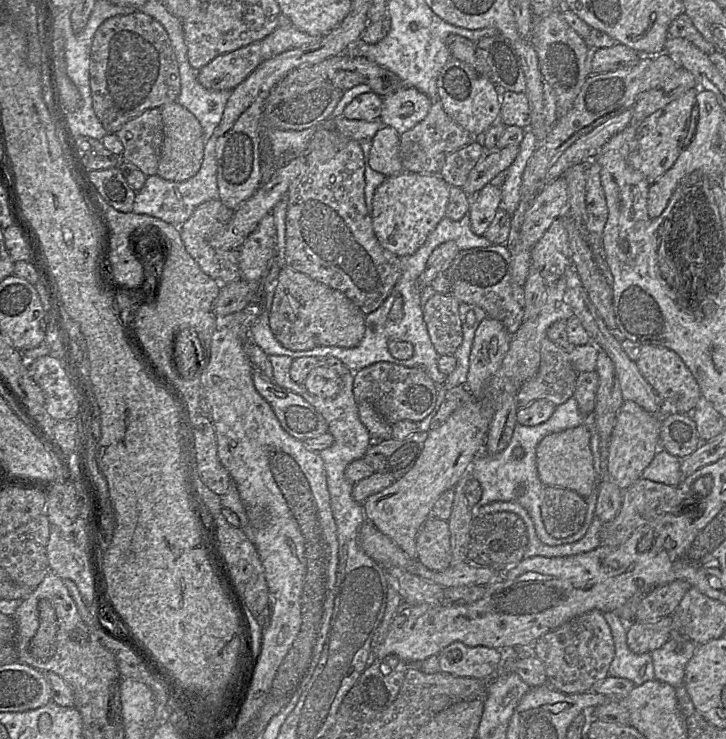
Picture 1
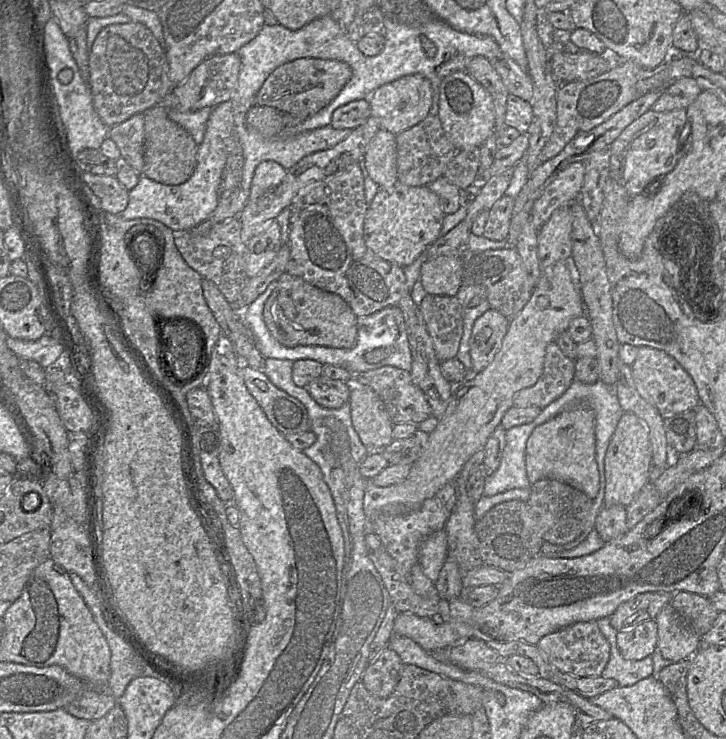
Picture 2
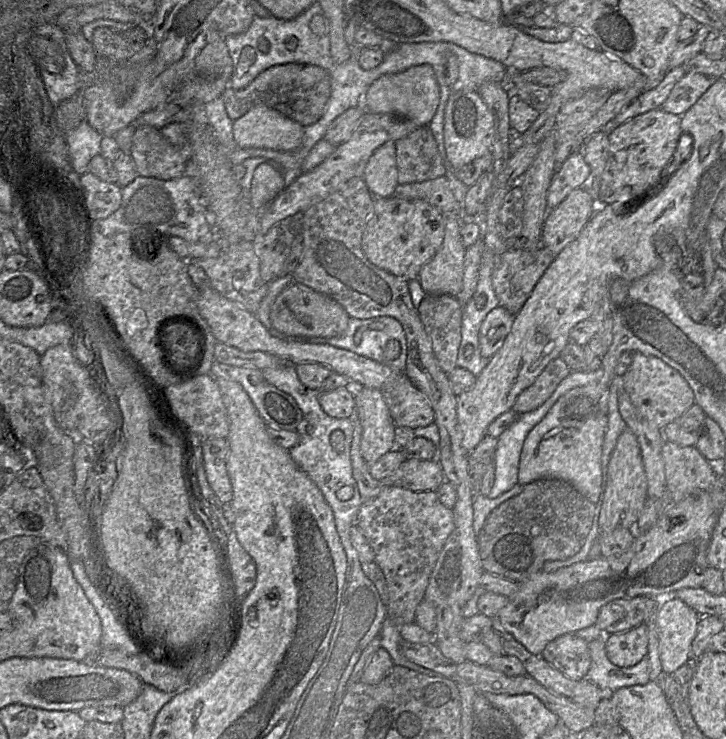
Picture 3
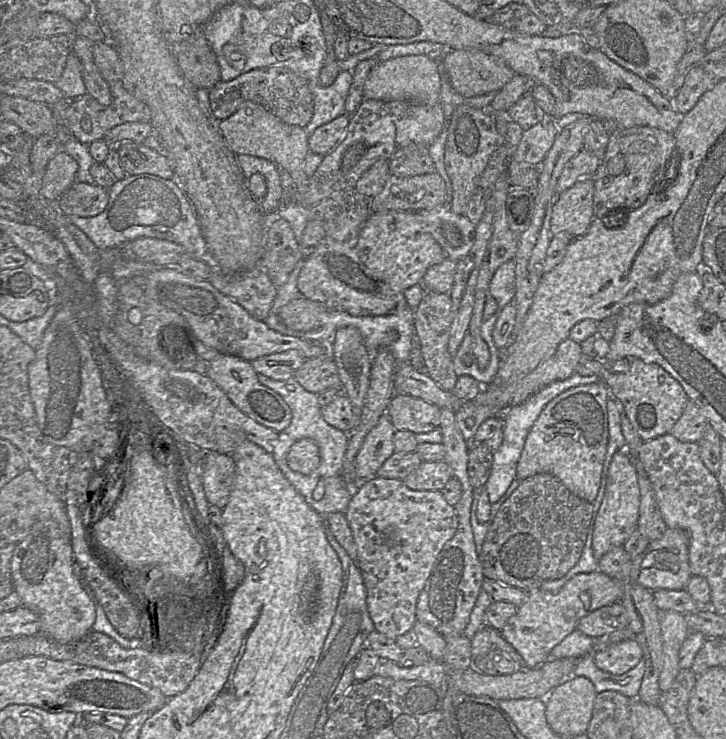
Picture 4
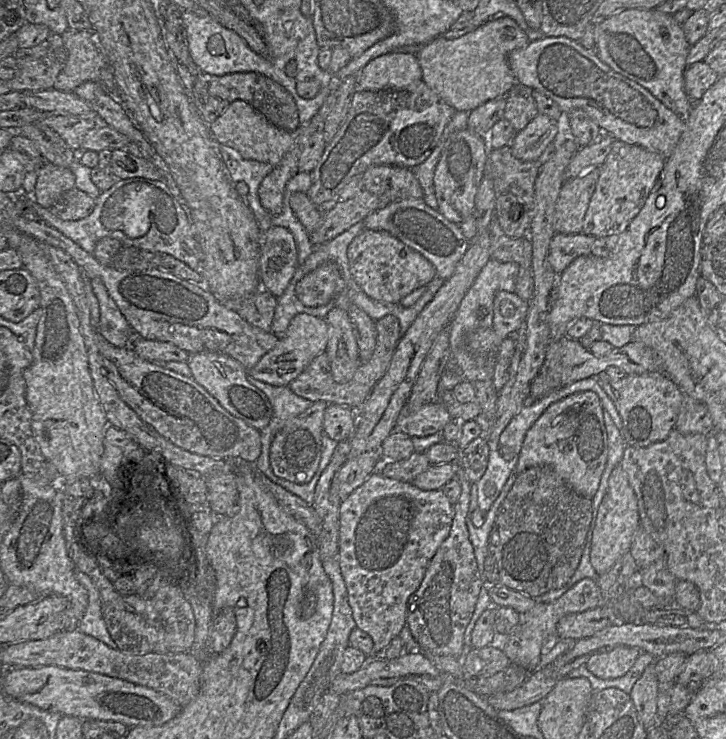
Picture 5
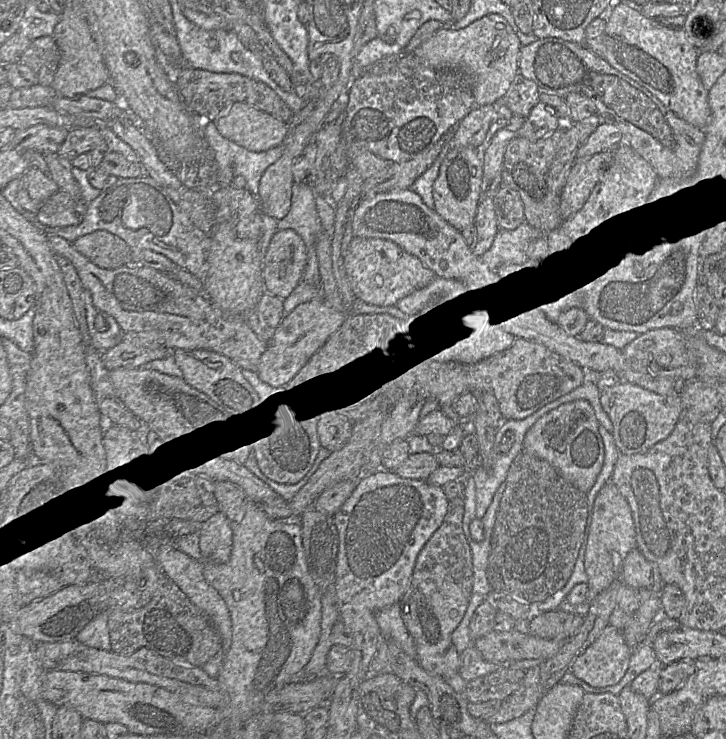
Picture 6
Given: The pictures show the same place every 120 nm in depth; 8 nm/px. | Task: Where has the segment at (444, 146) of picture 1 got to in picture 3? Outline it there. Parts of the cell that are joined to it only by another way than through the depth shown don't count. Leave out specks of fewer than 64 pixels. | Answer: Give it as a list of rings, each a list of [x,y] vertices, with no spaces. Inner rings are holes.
[[[429,125],[395,141],[398,184],[445,176],[446,169]]]

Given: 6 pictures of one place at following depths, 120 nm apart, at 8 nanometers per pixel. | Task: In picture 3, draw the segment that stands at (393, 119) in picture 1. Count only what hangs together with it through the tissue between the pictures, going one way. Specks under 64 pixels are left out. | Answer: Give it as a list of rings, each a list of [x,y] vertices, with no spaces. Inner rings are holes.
[[[422,64],[379,77],[369,86],[363,107],[372,113],[394,114],[409,119],[420,127],[430,124],[439,101],[440,90],[434,70],[431,65]]]

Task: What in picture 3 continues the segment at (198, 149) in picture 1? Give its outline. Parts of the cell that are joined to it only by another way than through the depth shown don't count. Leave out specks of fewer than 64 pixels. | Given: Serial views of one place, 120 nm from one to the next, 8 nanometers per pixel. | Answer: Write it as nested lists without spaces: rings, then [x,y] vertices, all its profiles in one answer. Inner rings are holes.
[[[141,126],[135,131],[129,155],[139,176],[172,180],[184,176],[190,152],[191,147],[188,140],[183,147],[177,147],[168,142],[159,129]]]

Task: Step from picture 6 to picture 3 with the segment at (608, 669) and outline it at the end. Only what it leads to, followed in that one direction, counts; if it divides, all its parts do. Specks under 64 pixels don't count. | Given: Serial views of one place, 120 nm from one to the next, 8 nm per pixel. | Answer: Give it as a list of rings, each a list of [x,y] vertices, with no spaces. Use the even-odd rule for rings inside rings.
[[[644,623],[622,632],[607,636],[607,658],[614,665],[626,668],[639,663],[648,653],[648,630]]]

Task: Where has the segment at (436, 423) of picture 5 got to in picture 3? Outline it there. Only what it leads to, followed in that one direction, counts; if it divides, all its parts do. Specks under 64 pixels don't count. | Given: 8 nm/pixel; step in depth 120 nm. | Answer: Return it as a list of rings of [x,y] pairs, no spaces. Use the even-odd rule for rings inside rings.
[[[405,372],[393,373],[380,391],[396,426],[415,429],[434,422],[435,414],[429,400]]]

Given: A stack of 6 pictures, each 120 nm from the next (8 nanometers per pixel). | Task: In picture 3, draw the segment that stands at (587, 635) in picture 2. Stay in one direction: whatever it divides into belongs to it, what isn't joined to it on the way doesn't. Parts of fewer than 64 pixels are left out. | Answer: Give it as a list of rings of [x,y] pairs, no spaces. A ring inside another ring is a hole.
[[[575,633],[563,634],[549,642],[542,657],[572,680],[585,679],[591,665],[589,643]]]

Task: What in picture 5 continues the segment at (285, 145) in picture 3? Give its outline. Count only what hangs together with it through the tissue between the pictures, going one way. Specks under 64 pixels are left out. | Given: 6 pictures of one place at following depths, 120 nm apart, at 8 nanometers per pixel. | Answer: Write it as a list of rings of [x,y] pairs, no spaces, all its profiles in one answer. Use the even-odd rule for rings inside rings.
[[[235,100],[209,125],[212,136],[222,145],[233,148],[241,157],[277,166],[294,144],[293,132],[273,125],[260,111],[243,100]]]

